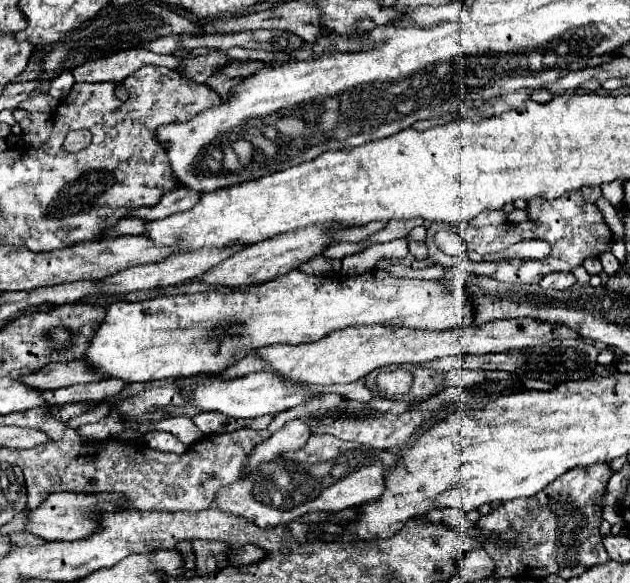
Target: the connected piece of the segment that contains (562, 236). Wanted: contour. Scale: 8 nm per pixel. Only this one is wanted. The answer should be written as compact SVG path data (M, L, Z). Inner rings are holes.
M574 191L574 195L562 195L562 199L534 199L534 203L528 203L526 211L530 219L538 223L538 227L532 233L526 233L526 237L538 237L552 243L552 255L544 259L544 273L572 271L574 267L582 265L586 257L600 257L612 247L612 231L606 231L604 239L604 219L600 221L600 209L592 203L586 203L580 191Z

